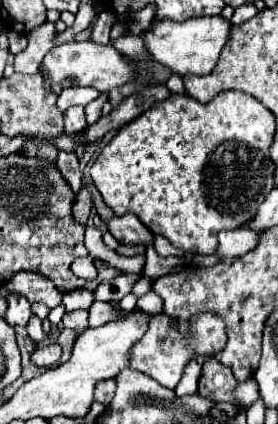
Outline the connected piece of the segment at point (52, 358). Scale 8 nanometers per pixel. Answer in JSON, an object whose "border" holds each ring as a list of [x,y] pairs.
{"border":[[[52,343],[44,348],[35,350],[32,353],[32,361],[38,366],[52,367],[59,364],[61,355],[61,347]]]}

